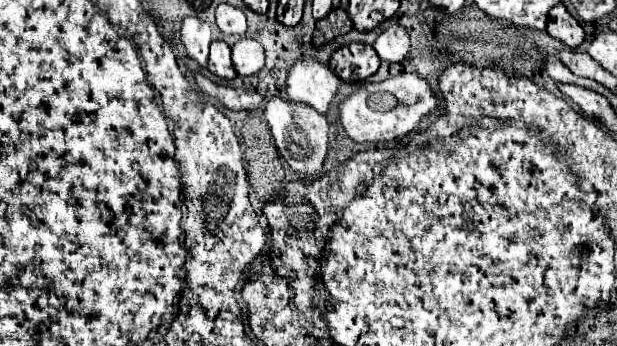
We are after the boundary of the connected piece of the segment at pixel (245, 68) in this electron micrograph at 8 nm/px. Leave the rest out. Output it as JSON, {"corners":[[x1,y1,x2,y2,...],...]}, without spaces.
{"corners":[[242,38,232,46,232,60,238,74,256,74,264,66,264,48,252,38]]}

